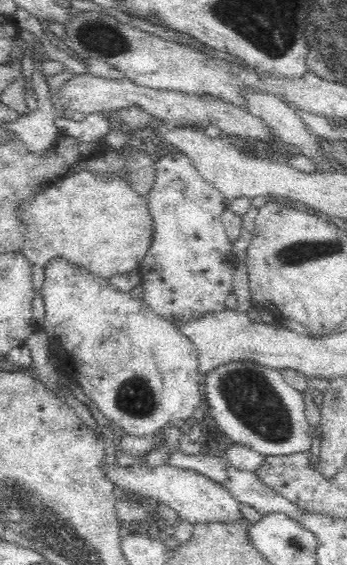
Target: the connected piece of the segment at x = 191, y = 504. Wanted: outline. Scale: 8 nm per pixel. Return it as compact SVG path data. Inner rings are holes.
M138 460L135 465L123 466L107 463L103 469L104 475L127 495L145 499L151 503L162 502L173 508L181 519L191 524L206 522L229 522L243 519L239 509L239 501L220 484L210 478L195 472L175 468L169 464L149 467L144 460Z

